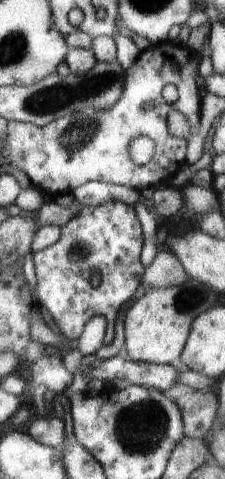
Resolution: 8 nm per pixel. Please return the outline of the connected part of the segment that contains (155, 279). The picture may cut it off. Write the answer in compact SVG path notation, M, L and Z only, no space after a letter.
M170 250L160 251L156 253L154 260L146 269L143 291L150 290L150 288L175 287L184 283L188 277L174 253Z

